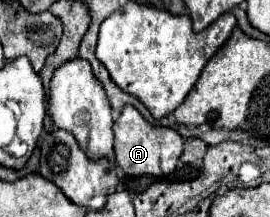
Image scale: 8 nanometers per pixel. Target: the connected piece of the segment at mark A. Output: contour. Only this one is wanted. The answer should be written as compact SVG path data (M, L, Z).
M125 105L121 115L113 123L115 131L115 161L127 175L169 175L175 171L179 155L183 153L183 137L167 127L151 125L135 107Z

